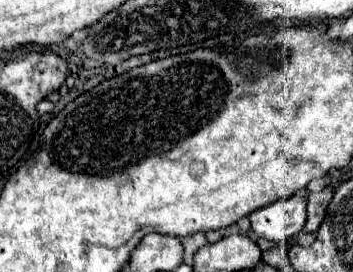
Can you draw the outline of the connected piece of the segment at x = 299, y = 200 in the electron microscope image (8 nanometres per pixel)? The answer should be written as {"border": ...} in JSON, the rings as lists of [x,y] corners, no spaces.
{"border":[[[301,194],[271,202],[249,216],[251,230],[269,242],[285,242],[303,230],[307,220],[305,206],[307,198]]]}

